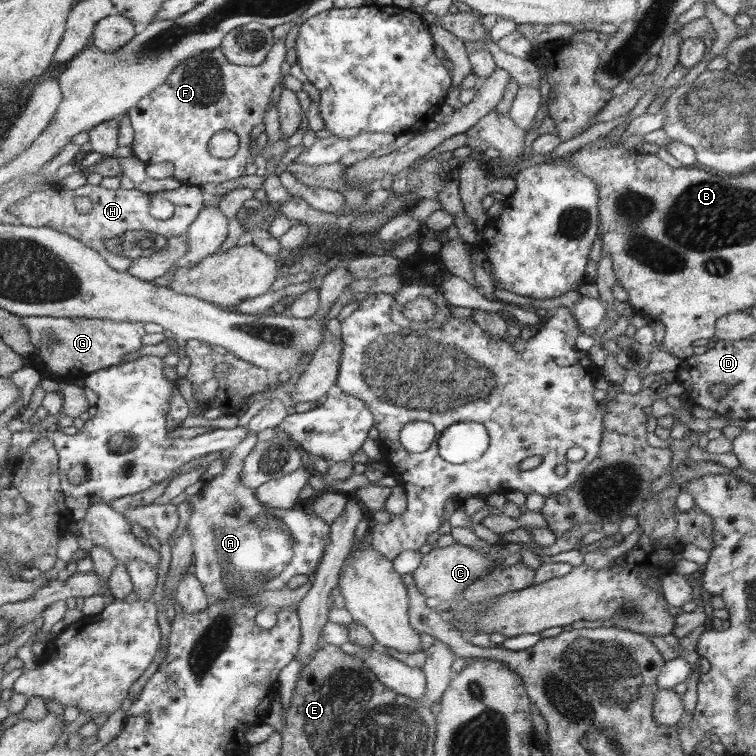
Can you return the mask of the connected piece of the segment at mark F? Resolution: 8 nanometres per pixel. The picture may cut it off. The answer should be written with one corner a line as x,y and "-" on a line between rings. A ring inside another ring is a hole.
275,40
274,48
269,53
269,58
265,63
256,67
244,67
233,64
225,57
220,49
205,51
199,53
178,66
177,71
173,73
165,84
145,96
134,107
130,108
128,118
133,129
136,130
136,141
133,144
133,156
138,157
145,164
158,164
158,162
172,162
175,171
173,176
182,184
194,186
205,182
226,182
234,180
246,170
248,162
248,150
250,148
250,130
262,122
266,104
270,100
270,94
274,90
274,84
280,82
280,76
284,70
280,70
280,64
286,58
287,48
285,40
-
228,130
236,133
240,139
240,146
236,155
232,158
221,159
210,155
208,144
214,134

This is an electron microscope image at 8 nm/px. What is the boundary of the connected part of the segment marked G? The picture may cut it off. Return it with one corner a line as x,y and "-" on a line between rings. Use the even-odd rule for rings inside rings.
32,316
20,317
20,322
28,330
28,338
35,346
33,354
28,356
30,366
40,370
42,378
52,378
59,384
72,384
91,372
120,364
125,354
142,347
142,337
147,333
145,324
138,321

